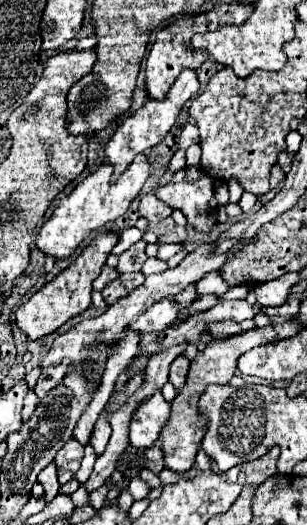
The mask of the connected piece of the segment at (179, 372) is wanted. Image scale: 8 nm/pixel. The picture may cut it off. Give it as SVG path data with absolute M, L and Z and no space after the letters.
M178 356L172 366L170 366L170 382L174 384L176 392L182 390L184 382L186 382L186 376L188 376L188 368L190 368L190 360L184 358L184 356Z

